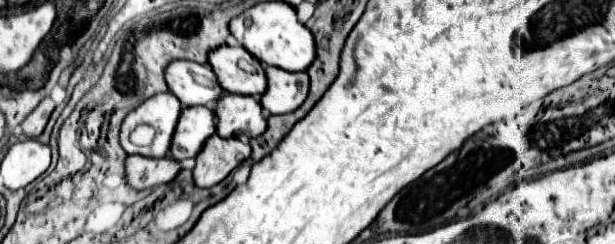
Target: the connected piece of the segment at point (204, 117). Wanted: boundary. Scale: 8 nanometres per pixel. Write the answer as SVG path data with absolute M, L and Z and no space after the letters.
M184 108L184 112L180 112L180 120L172 136L170 156L176 162L194 158L214 132L216 120L210 108Z

